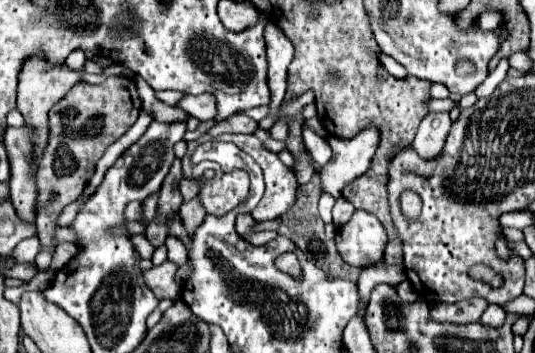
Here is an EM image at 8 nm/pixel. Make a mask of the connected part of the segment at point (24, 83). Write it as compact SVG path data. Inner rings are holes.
M42 52L34 54L32 58L24 60L22 70L18 74L18 110L24 114L24 122L28 126L36 128L36 154L40 154L48 142L48 110L64 98L64 94L82 78L82 74L94 74L100 72L102 68L94 62L86 62L82 72L76 72L68 68L66 62L62 64L52 64Z

